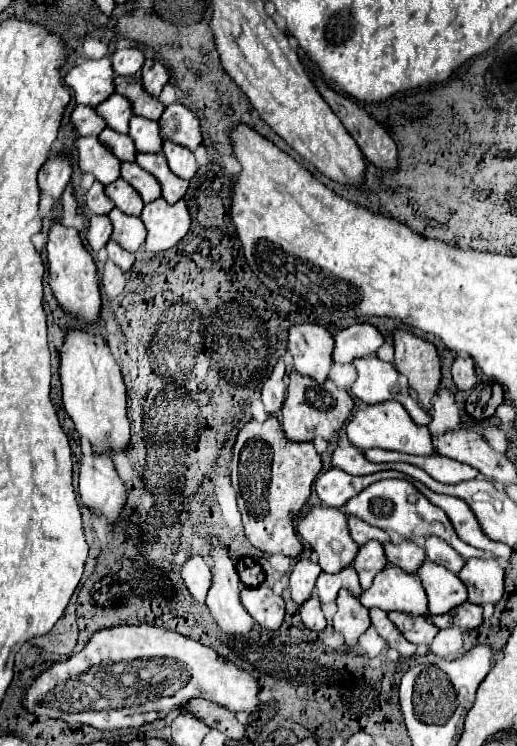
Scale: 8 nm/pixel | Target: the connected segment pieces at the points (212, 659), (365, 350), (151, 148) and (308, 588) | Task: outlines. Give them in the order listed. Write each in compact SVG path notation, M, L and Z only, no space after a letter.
M118 625L94 633L82 651L40 673L34 679L28 693L24 695L24 705L28 711L36 715L62 719L72 725L84 723L96 729L120 729L120 727L140 727L160 717L164 719L168 711L178 709L192 697L214 701L230 711L252 713L258 709L260 703L256 697L258 689L260 687L252 679L252 675L220 657L214 649L190 637L152 625Z
M354 323L346 327L344 331L334 335L334 361L336 363L348 363L356 357L368 357L376 355L378 349L384 345L382 333L368 323Z
M132 117L130 119L130 131L128 135L134 139L136 149L144 153L158 153L162 149L162 139L158 131L158 123L144 119L144 117Z
M300 559L294 565L292 575L290 575L290 593L292 593L292 599L296 605L302 605L312 595L314 583L320 573L322 573L322 569L316 563L312 563L310 559Z

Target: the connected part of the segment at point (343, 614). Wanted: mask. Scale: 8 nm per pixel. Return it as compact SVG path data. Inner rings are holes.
M340 591L336 605L338 605L338 611L334 615L332 625L338 633L342 633L344 645L352 649L358 643L358 637L370 627L368 609L356 597L352 597L350 591Z

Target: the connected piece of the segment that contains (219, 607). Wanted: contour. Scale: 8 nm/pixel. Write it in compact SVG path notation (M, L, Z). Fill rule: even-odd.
M212 541L212 559L212 587L206 597L212 619L222 633L246 637L256 621L240 603L240 587L244 585L240 583L238 571L228 557L228 549L218 541Z

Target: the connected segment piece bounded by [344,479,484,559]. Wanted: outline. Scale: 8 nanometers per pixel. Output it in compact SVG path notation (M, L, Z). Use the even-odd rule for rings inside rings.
M384 479L384 481L376 481L370 487L366 487L364 491L360 491L356 497L352 497L346 505L344 505L344 513L346 515L354 515L358 519L364 519L368 525L378 527L382 531L396 531L402 539L414 541L414 539L426 539L428 535L436 535L440 539L444 539L452 549L456 549L464 559L470 557L484 557L484 551L464 543L458 539L450 519L446 517L446 513L442 509L438 509L436 505L432 505L410 481L406 479Z

